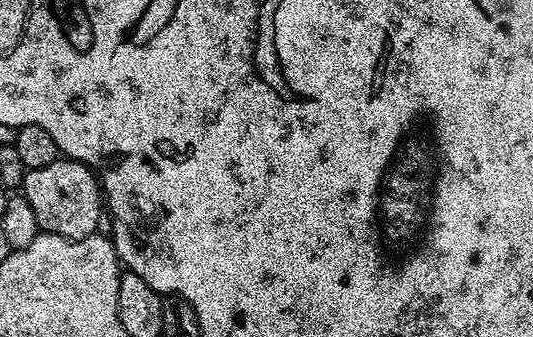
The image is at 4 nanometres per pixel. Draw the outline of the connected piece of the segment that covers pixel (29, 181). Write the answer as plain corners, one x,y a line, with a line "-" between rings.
58,159
45,167
37,167
36,170
28,169
26,175
23,176
21,194
29,201
30,207
33,207
42,232
61,235
70,241
80,241
86,237
96,236
99,220
105,216
105,198
95,170
74,159

